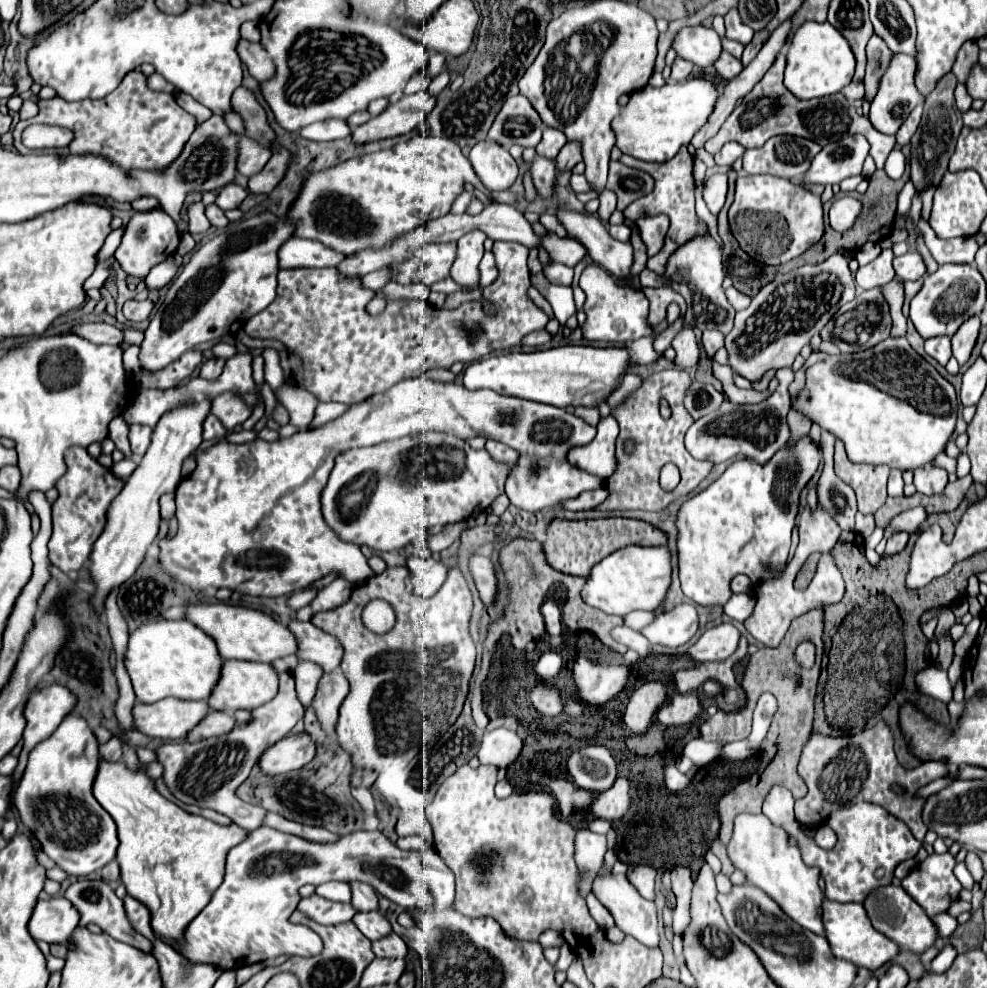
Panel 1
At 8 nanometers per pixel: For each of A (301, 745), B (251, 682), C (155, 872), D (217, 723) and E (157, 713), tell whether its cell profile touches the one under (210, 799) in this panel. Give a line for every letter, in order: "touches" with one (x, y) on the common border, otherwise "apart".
A: touches (273, 744)
B: touches (271, 698)
C: touches (240, 826)
D: touches (211, 736)
E: touches (174, 740)

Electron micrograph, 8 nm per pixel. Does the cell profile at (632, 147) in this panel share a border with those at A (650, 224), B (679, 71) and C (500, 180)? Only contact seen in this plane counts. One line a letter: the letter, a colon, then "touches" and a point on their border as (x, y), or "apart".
A: apart
B: touches (681, 81)
C: apart

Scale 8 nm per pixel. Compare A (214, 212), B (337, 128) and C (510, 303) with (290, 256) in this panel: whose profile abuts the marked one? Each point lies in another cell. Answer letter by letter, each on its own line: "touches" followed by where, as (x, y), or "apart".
A: apart
B: apart
C: touches (307, 267)

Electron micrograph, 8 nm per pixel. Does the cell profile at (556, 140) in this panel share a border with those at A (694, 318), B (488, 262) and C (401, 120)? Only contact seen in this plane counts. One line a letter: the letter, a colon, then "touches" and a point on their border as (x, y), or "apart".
A: apart
B: apart
C: apart

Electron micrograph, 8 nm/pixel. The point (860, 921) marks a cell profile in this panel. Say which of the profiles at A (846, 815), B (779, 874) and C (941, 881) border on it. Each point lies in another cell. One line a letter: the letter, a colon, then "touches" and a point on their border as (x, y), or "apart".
A: touches (843, 902)
B: touches (822, 916)
C: apart

